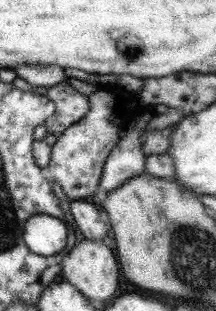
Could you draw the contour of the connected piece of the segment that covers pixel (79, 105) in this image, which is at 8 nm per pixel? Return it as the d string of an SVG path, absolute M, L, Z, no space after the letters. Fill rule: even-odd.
M68 81L49 87L45 96L55 103L56 113L53 113L52 119L56 119L54 121L56 125L46 125L46 127L47 133L56 137L60 137L73 123L80 121L90 107L88 96L74 90Z

